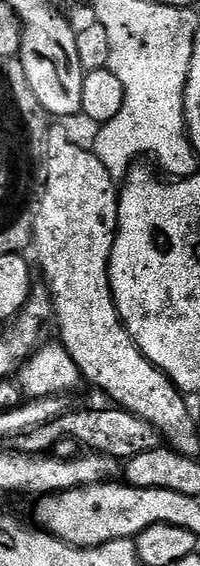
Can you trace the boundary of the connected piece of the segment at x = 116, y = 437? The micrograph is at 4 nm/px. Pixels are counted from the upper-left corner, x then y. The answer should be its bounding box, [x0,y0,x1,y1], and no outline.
[17,406,163,462]

